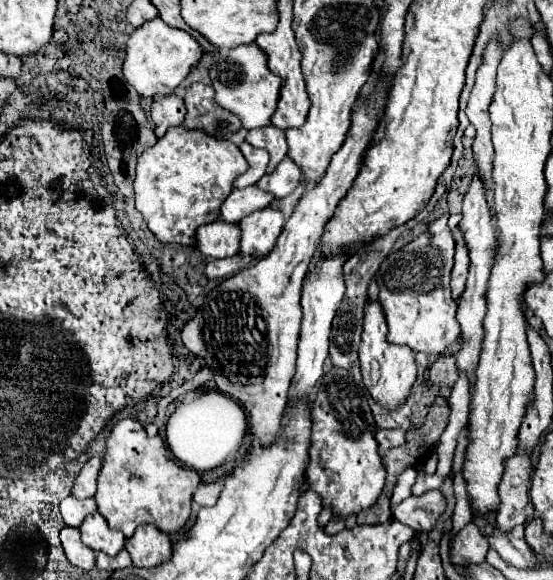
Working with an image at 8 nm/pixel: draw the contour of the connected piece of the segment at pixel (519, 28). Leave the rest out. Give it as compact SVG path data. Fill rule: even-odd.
M515 19L515 21L511 23L511 33L513 33L515 39L517 39L517 37L527 37L527 39L531 39L533 33L535 33L535 29L533 29L525 19Z

